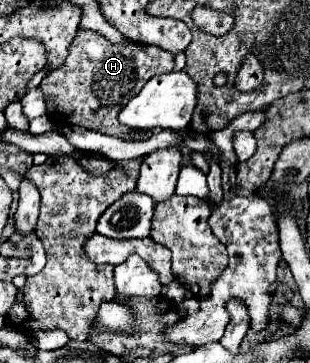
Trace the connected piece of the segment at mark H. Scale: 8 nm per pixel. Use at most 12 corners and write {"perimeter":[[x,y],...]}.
{"perimeter":[[79,30],[49,120],[129,140],[121,108],[173,54]]}

